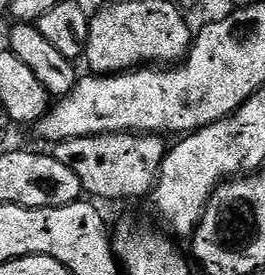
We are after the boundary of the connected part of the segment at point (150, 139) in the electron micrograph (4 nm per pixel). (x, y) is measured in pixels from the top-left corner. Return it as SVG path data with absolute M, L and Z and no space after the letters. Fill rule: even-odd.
M90 135L54 144L53 154L81 180L88 196L96 195L91 196L96 200L139 199L150 196L155 188L155 178L169 150L168 144L163 143L166 142L158 135Z

